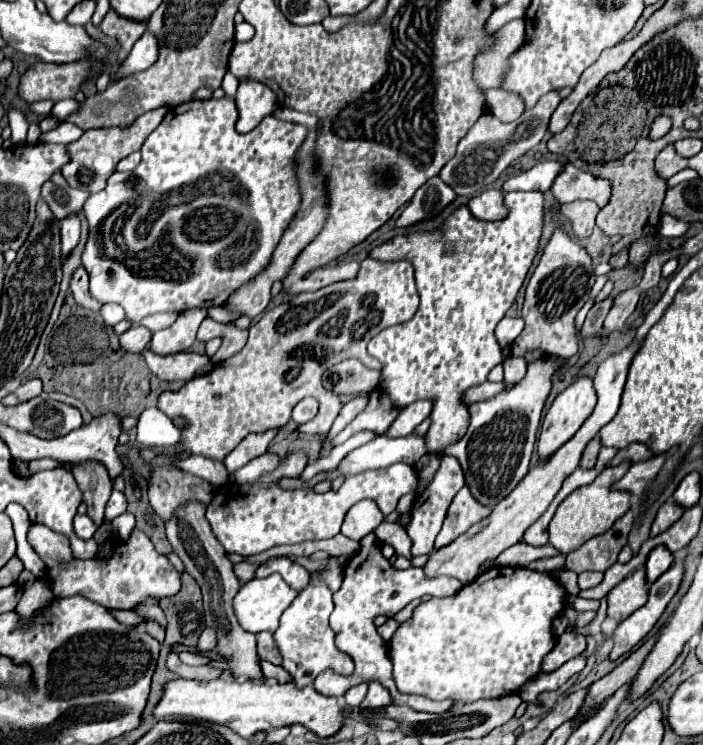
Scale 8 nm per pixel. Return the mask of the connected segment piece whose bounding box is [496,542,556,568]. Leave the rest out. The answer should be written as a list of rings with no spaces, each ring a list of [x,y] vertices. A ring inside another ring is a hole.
[[[518,542],[510,548],[506,548],[498,558],[496,558],[496,566],[528,566],[532,560],[538,560],[538,558],[544,558],[544,556],[554,556],[556,550],[546,544],[546,546],[540,546],[540,548],[534,548],[526,542]]]

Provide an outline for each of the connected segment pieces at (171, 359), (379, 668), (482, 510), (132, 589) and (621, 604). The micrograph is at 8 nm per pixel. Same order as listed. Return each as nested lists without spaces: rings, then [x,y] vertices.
[[[144,350],[144,358],[148,368],[162,380],[192,380],[196,378],[198,370],[210,364],[206,354],[196,352],[178,352],[172,356],[156,356],[154,352]]]
[[[374,532],[364,536],[360,540],[360,552],[352,556],[346,562],[346,576],[338,592],[334,592],[334,612],[330,616],[330,628],[336,634],[336,646],[350,654],[354,658],[356,670],[352,676],[339,677],[333,670],[325,670],[316,677],[314,688],[316,692],[332,698],[344,696],[352,686],[358,684],[370,684],[380,682],[384,688],[388,688],[392,704],[396,706],[410,706],[418,712],[444,712],[450,710],[452,704],[436,704],[432,700],[424,700],[424,696],[404,696],[396,690],[396,684],[392,684],[392,664],[386,656],[386,642],[376,634],[372,618],[378,616],[378,612],[386,612],[388,616],[394,616],[400,608],[404,608],[410,600],[422,598],[426,594],[430,596],[452,596],[462,588],[462,583],[452,577],[439,576],[436,578],[424,578],[422,568],[408,568],[398,570],[382,556],[380,542]]]
[[[464,486],[452,500],[448,514],[444,518],[442,530],[436,538],[436,548],[450,544],[456,536],[460,536],[462,532],[466,532],[474,522],[482,520],[484,516],[488,516],[488,508],[482,506],[480,502],[474,500],[474,496],[470,494],[470,490]]]
[[[32,524],[28,530],[28,544],[42,558],[52,578],[52,592],[58,598],[66,596],[84,596],[92,602],[98,602],[106,608],[122,608],[132,610],[140,600],[154,596],[164,598],[172,596],[180,590],[180,574],[166,560],[166,556],[158,554],[150,542],[150,538],[142,530],[134,530],[128,542],[114,546],[114,554],[108,562],[98,560],[76,560],[70,550],[70,542],[64,534],[56,534],[44,524]]]
[[[638,568],[608,592],[608,616],[616,622],[622,622],[634,610],[644,606],[646,600],[646,572],[644,568]]]

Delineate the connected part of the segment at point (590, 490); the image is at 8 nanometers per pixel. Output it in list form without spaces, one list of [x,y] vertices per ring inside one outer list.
[[[624,460],[624,464],[620,462],[618,466],[604,468],[596,476],[596,480],[592,484],[576,488],[568,498],[562,500],[562,504],[558,506],[558,510],[556,510],[556,514],[554,514],[554,518],[550,522],[550,544],[558,552],[568,554],[568,552],[578,550],[592,536],[604,534],[618,518],[622,518],[630,510],[630,498],[632,498],[632,494],[626,492],[626,490],[614,490],[612,488],[612,484],[618,482],[628,472],[630,464],[632,462]]]

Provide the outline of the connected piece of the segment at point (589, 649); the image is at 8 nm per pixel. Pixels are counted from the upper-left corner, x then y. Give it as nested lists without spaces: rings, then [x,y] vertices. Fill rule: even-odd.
[[[586,636],[588,640],[588,646],[586,646],[586,652],[582,656],[576,656],[572,660],[568,660],[566,664],[562,664],[558,670],[546,674],[546,672],[540,672],[540,676],[536,676],[536,680],[530,680],[528,686],[524,686],[520,690],[520,698],[524,702],[532,702],[540,692],[546,692],[546,690],[556,690],[560,688],[568,678],[572,678],[574,674],[578,674],[584,666],[586,666],[586,660],[588,656],[594,652],[596,648],[596,638],[594,636]]]

